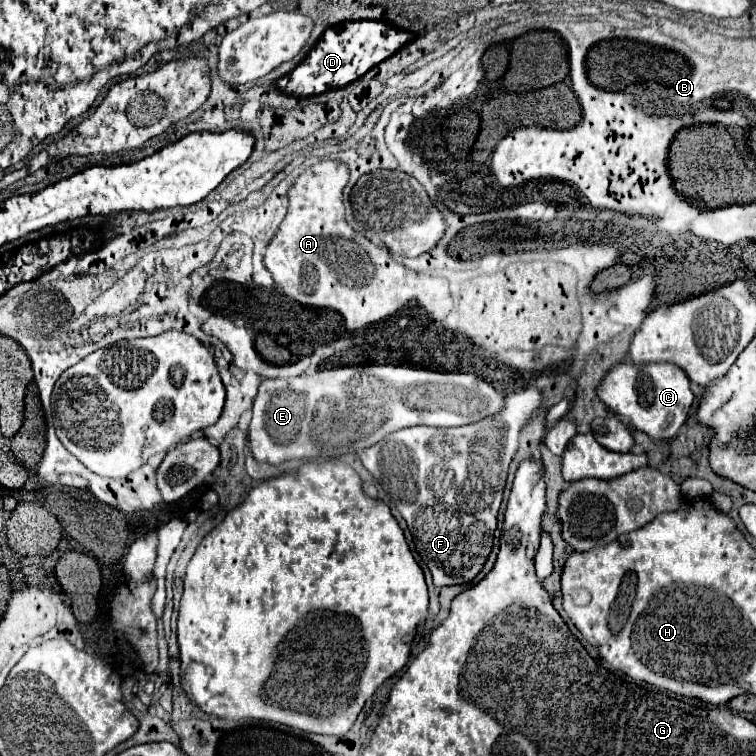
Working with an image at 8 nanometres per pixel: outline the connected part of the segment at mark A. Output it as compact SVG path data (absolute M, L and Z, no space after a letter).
M323 161L307 169L299 176L295 185L287 191L289 199L289 211L267 245L265 251L265 267L271 271L275 283L283 289L287 297L301 305L309 307L325 307L333 309L343 315L347 329L363 329L369 323L381 321L385 317L391 317L397 313L403 305L409 301L421 303L421 307L435 319L443 321L451 309L451 295L449 295L449 283L441 277L427 277L427 275L417 275L415 271L395 263L387 249L377 247L367 239L363 233L355 231L347 221L345 221L345 207L343 207L343 187L349 179L349 171L345 165L335 163L335 161Z

